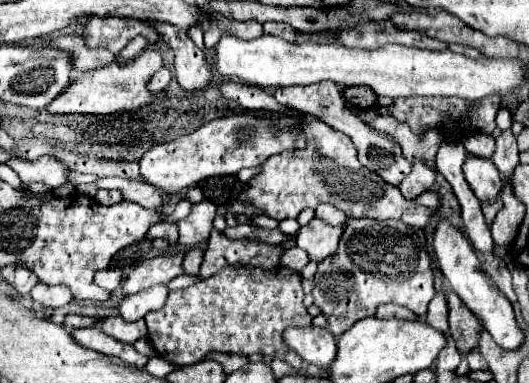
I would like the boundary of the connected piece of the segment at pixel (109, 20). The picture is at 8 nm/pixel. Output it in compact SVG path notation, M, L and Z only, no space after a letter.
M89 17L85 23L85 33L83 41L89 49L107 49L113 55L117 55L127 41L133 37L143 35L149 45L155 45L159 41L157 31L145 23L145 21L135 21L135 19L123 19L123 17Z

